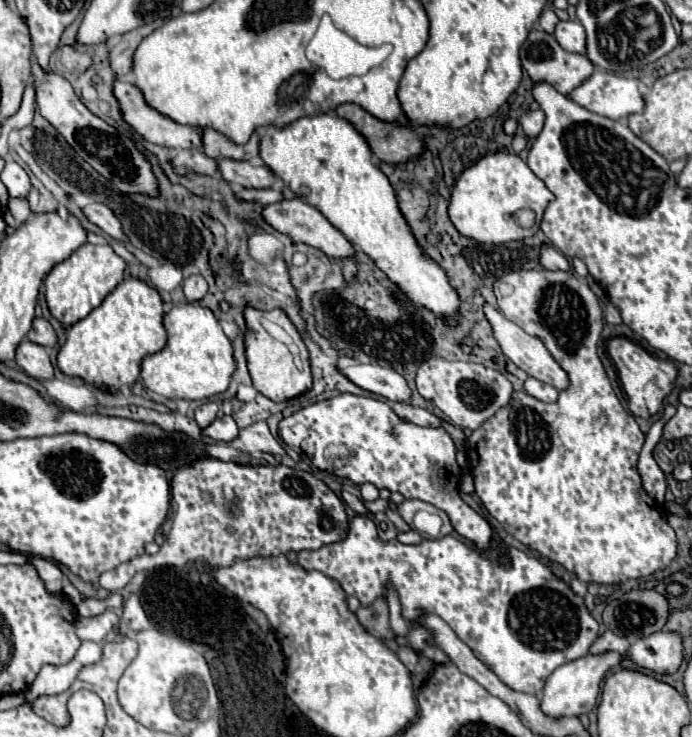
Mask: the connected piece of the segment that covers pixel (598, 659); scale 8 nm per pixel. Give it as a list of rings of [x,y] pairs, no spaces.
[[[602,653],[602,655],[584,655],[576,661],[564,663],[560,665],[548,679],[546,685],[542,689],[540,695],[540,709],[542,713],[546,713],[548,717],[564,717],[564,715],[572,715],[572,717],[580,717],[580,715],[588,715],[594,705],[596,705],[596,697],[600,693],[600,683],[606,675],[606,671],[614,665],[620,663],[620,655],[618,653]]]

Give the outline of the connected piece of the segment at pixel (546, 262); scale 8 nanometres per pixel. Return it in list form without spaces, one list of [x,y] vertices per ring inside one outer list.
[[[542,243],[540,245],[540,259],[538,259],[542,269],[550,269],[550,271],[570,271],[570,263],[568,259],[554,249],[550,243]]]

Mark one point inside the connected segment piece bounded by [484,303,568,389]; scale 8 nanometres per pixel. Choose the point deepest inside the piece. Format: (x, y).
(529, 353)

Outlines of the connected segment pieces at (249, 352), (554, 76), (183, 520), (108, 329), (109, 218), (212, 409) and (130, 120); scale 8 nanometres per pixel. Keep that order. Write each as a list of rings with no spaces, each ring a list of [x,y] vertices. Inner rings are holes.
[[[246,307],[244,317],[246,317],[246,325],[248,325],[248,331],[246,331],[246,357],[248,357],[248,371],[250,371],[250,377],[254,381],[254,387],[264,397],[270,397],[272,401],[288,401],[288,399],[294,399],[294,397],[310,391],[312,373],[310,373],[308,351],[302,343],[302,337],[296,331],[296,327],[290,323],[290,319],[280,309],[258,311],[258,309],[252,309],[252,307]],[[262,317],[266,317],[270,321],[274,321],[276,325],[280,325],[294,339],[294,343],[298,347],[298,359],[292,355],[292,351],[284,343],[272,339],[270,333],[266,333],[266,329],[260,323]]]
[[[538,27],[528,33],[528,39],[524,41],[524,45],[520,49],[520,61],[532,81],[546,81],[562,95],[568,95],[574,87],[578,87],[582,81],[586,81],[590,77],[590,73],[594,71],[594,65],[586,59],[586,55],[570,53],[570,51],[562,49],[550,33],[546,33]]]
[[[202,457],[176,469],[176,475],[172,477],[172,501],[174,513],[168,525],[166,543],[156,555],[142,555],[116,567],[114,571],[102,573],[100,585],[106,591],[120,591],[134,577],[134,573],[144,569],[162,565],[182,567],[190,561],[202,561],[212,567],[230,567],[238,559],[278,557],[290,551],[300,553],[306,549],[320,549],[322,545],[342,541],[348,533],[348,517],[338,495],[308,471],[294,471],[284,465],[240,465],[214,457]]]
[[[126,275],[126,279],[102,301],[100,307],[66,329],[66,343],[60,347],[56,357],[60,371],[70,377],[80,377],[88,385],[106,387],[110,393],[118,393],[124,385],[136,383],[142,359],[158,353],[166,345],[162,305],[164,303],[156,289]]]
[[[90,203],[90,205],[82,207],[82,213],[86,215],[86,219],[90,223],[94,223],[96,227],[100,227],[106,235],[110,235],[110,237],[114,237],[118,241],[126,241],[118,219],[114,217],[114,213],[104,203]]]
[[[208,401],[208,403],[202,403],[202,405],[194,411],[194,419],[196,419],[196,423],[198,423],[200,427],[206,427],[206,425],[210,425],[210,423],[214,421],[216,413],[218,413],[218,405],[216,405],[214,401]]]
[[[114,81],[114,97],[118,99],[120,113],[122,113],[124,121],[126,121],[142,139],[146,139],[146,141],[150,141],[150,143],[154,143],[154,145],[160,145],[160,147],[184,147],[184,149],[200,147],[202,129],[190,127],[190,125],[178,125],[178,123],[174,123],[172,119],[160,115],[156,109],[152,109],[152,107],[148,107],[148,105],[144,103],[142,93],[140,93],[132,83]]]

